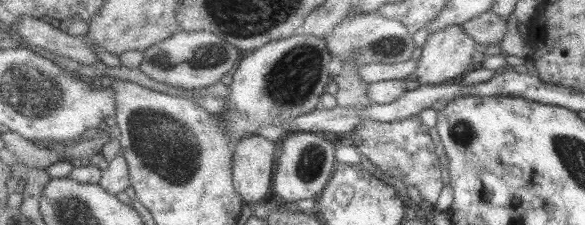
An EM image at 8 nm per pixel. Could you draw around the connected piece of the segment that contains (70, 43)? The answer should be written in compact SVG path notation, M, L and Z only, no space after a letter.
M24 16L16 29L25 40L59 56L86 65L101 62L91 46L87 44L86 36L74 37L62 31L60 27L51 25L48 18Z

